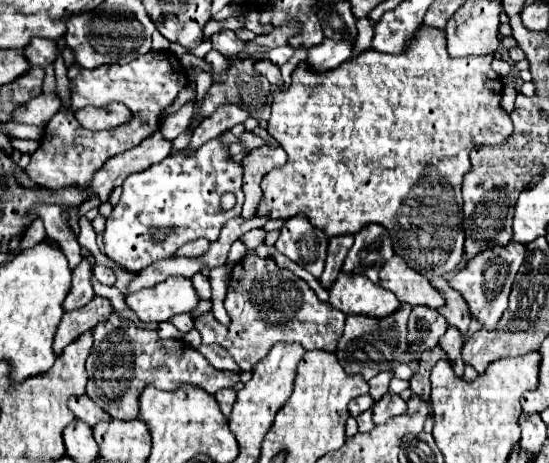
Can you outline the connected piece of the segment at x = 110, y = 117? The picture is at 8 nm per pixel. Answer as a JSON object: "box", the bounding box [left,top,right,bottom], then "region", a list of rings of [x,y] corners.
{"box":[75,103,131,131],"region":[[[109,103],[105,107],[83,107],[75,113],[79,125],[89,131],[115,129],[131,119],[131,111],[121,103]]]}

